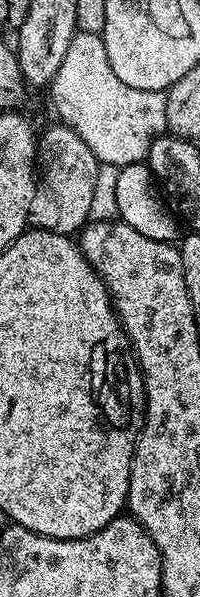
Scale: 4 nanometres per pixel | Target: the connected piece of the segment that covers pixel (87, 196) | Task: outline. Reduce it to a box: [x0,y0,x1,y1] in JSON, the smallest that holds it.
[27,124,99,235]

